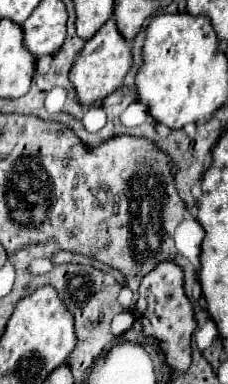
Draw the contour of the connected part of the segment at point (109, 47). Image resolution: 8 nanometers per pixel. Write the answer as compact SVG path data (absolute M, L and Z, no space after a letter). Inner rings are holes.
M107 20L101 26L101 30L97 30L97 34L85 42L83 50L75 58L75 64L71 66L69 80L75 88L77 102L83 106L91 106L93 102L109 96L111 92L115 92L121 86L129 68L131 68L131 48L125 42L125 38L119 34L115 20Z

